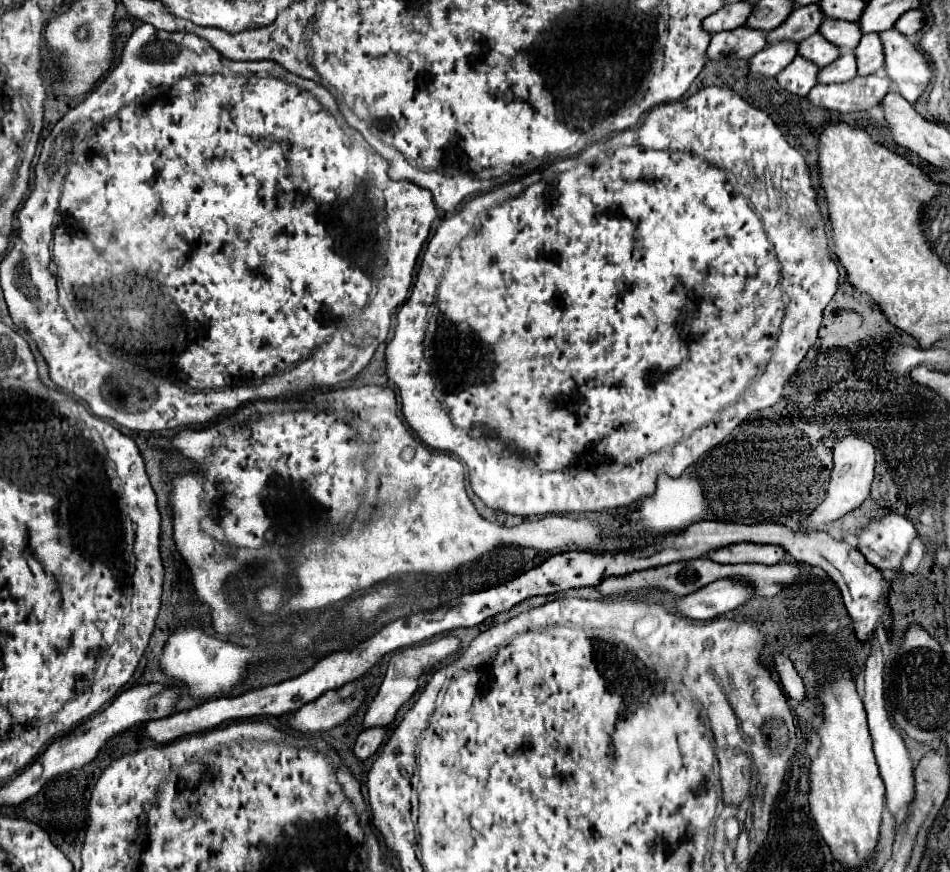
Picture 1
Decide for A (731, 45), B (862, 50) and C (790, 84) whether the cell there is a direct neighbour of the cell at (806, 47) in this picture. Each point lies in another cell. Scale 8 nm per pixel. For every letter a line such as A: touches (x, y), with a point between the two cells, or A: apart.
A: apart
B: apart
C: touches (809, 59)

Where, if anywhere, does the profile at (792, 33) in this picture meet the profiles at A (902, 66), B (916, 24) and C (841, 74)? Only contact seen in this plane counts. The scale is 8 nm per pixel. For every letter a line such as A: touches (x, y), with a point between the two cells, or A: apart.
A: apart
B: apart
C: apart

